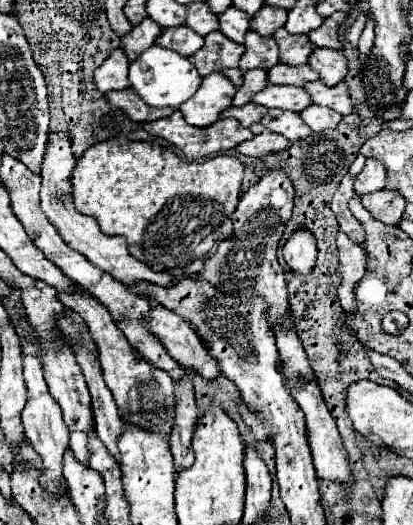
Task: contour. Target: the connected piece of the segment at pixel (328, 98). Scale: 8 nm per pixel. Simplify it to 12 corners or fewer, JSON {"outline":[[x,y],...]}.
{"outline":[[310,81],[304,89],[312,103],[342,113],[352,113],[344,81],[326,87]]}

